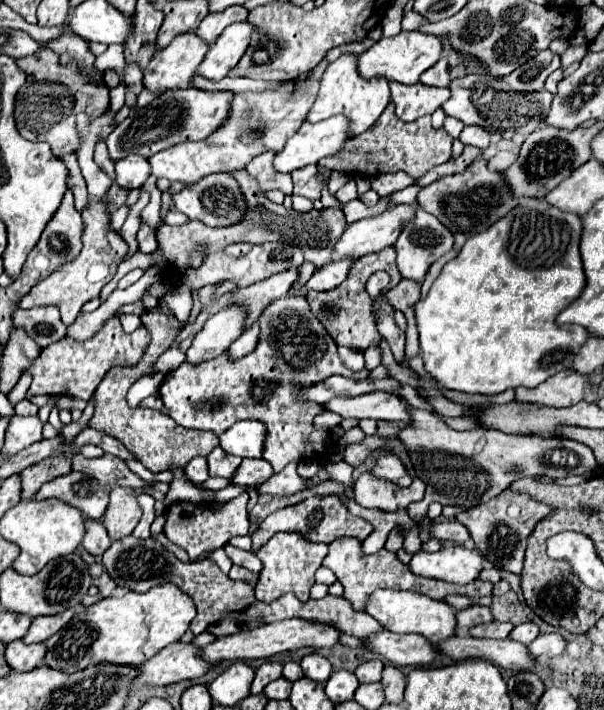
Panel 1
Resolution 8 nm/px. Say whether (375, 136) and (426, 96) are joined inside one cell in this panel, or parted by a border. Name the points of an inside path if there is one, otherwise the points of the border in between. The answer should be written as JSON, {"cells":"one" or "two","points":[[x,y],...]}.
{"cells":"two","points":[[391,100],[394,102],[396,115],[402,121],[412,122],[424,115],[431,115]]}

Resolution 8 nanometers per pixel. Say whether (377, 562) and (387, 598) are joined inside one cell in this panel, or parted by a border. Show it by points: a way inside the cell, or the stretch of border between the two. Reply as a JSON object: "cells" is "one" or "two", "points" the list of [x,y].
{"cells":"two","points":[[365,610],[366,605],[369,603],[370,595],[373,595],[374,591],[381,588],[418,591],[418,593],[429,595],[434,599],[446,600]]}

